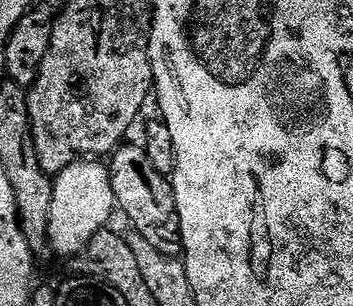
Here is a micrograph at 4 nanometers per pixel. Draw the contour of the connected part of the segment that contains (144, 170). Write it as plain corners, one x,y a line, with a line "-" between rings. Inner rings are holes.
126,143
115,149
108,161
110,182
117,208
134,224
133,232
139,237
148,239
148,243
152,243
156,251
169,257
181,258
182,228
171,178
156,171
156,167
152,167
152,159
148,159
141,144
130,144

